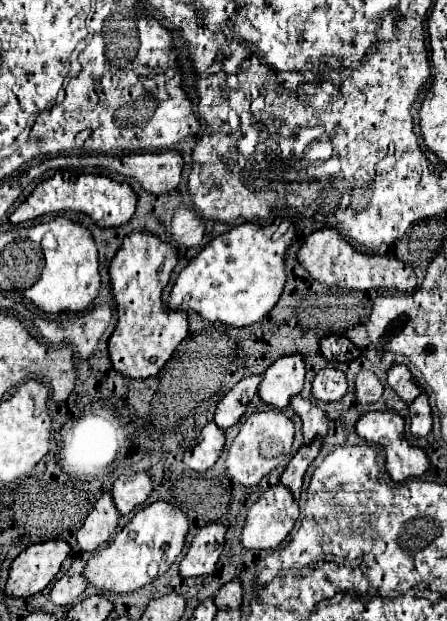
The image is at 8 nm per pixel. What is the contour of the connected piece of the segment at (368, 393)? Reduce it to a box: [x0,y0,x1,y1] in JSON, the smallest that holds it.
[356,370,384,406]

